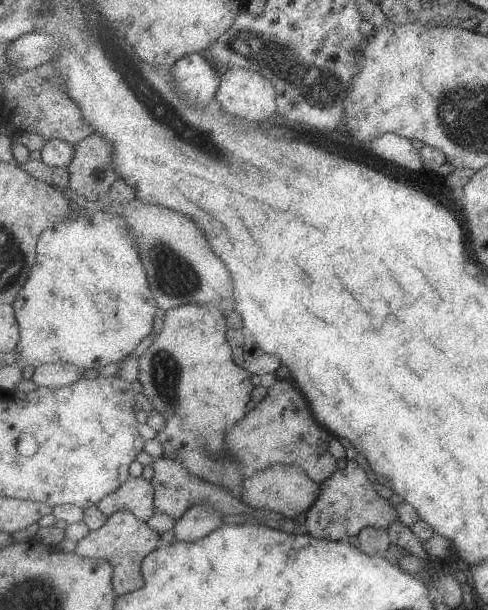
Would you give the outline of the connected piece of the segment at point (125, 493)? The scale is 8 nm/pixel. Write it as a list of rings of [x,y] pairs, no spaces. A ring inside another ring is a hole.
[[[130,477],[116,492],[104,497],[97,505],[111,517],[118,511],[132,511],[148,522],[156,514],[154,486],[142,477]]]

